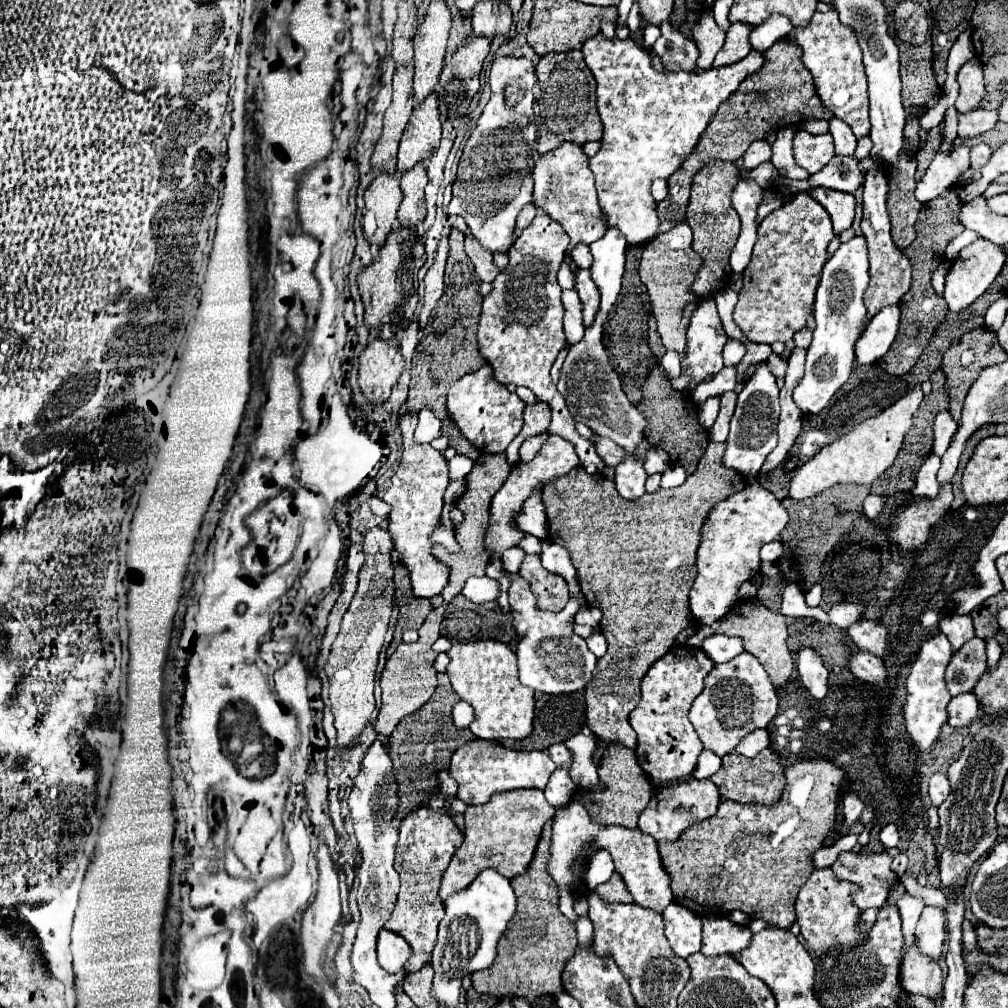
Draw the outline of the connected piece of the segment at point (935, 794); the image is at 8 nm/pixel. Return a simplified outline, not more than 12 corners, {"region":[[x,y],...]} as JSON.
{"region":[[936,772],[930,778],[930,800],[940,806],[950,794],[946,774]]}

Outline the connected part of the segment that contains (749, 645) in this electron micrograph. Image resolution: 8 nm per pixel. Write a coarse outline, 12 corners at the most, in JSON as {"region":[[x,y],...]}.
{"region":[[738,602],[712,626],[696,626],[706,636],[740,638],[776,688],[788,686],[794,660],[782,614]]}

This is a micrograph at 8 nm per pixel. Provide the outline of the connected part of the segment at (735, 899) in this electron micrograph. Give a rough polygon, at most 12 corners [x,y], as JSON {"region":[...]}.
{"region":[[784,770],[772,806],[658,844],[674,900],[790,928],[844,770]]}

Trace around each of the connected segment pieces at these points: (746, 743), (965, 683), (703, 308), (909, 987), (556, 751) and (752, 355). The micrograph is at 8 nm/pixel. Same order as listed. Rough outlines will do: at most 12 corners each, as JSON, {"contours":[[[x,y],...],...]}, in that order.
{"contours":[[[754,730],[734,748],[736,754],[754,758],[770,746],[766,730]],[[968,640],[950,660],[946,688],[972,692],[986,672],[986,644]],[[714,300],[702,302],[686,332],[682,374],[672,388],[724,368],[728,334]],[[916,942],[904,956],[900,984],[908,994],[942,998],[940,964]],[[560,742],[548,748],[556,764],[564,764],[572,754]],[[746,342],[746,356],[738,364],[738,382],[750,366],[766,362],[772,354],[768,344]]]}

